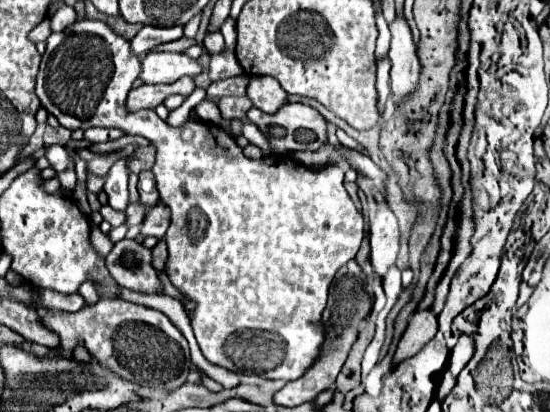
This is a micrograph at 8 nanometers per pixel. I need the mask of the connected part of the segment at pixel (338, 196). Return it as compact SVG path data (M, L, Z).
M83 19L83 21L75 21L73 25L69 25L65 31L61 33L51 33L51 37L47 39L47 49L43 53L43 61L41 61L41 69L37 75L37 85L35 85L35 93L41 101L41 105L47 109L47 113L55 115L57 121L61 123L61 127L75 131L75 129L89 129L89 127L117 127L123 129L129 135L141 135L145 139L151 141L151 145L157 149L157 159L153 165L153 173L157 179L157 189L161 195L161 201L165 205L171 207L171 225L165 233L165 243L169 247L169 259L167 259L167 277L171 279L171 283L183 293L189 295L191 299L197 299L197 307L195 307L195 315L193 315L193 331L197 337L197 343L205 355L207 361L211 361L213 365L225 367L233 373L255 373L255 375L263 375L267 379L283 379L283 381L293 381L297 377L301 377L319 357L321 353L321 345L325 339L325 327L321 323L321 313L327 305L327 297L329 297L329 287L331 281L337 273L337 269L341 265L345 265L347 261L355 259L361 241L363 241L363 215L355 209L351 197L347 195L345 187L343 187L343 169L337 165L329 165L325 169L313 171L289 157L281 157L281 155L269 155L263 159L247 159L241 151L241 147L237 147L235 139L231 135L227 135L221 127L211 125L211 123L201 123L201 121L187 121L181 127L169 127L163 119L157 117L155 111L139 111L139 113L127 113L125 111L125 103L129 89L133 87L133 81L139 77L141 71L141 57L135 55L131 51L131 43L129 39L121 37L119 33L115 33L111 27L107 27L103 21L91 21L91 19Z

